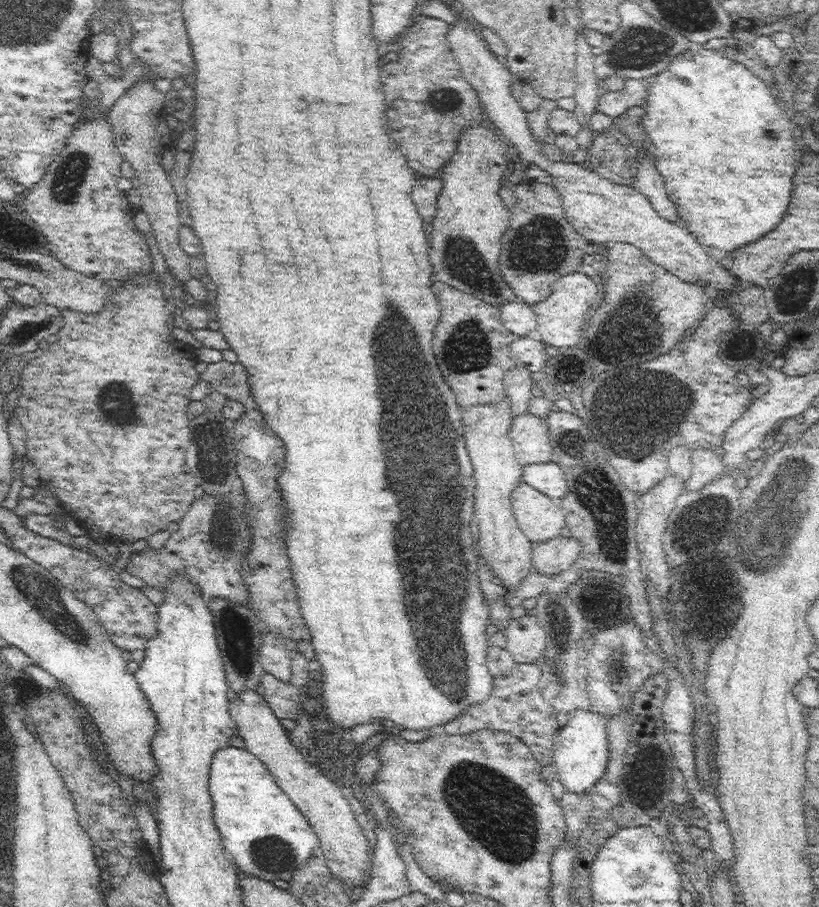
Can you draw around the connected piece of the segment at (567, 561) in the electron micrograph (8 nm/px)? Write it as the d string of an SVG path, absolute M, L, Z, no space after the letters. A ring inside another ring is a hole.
M558 533L533 544L533 566L541 575L561 573L578 562L582 550L581 542L575 536Z

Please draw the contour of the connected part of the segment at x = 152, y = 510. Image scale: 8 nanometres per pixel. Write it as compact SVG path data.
M136 270L136 272L132 272L132 274L126 274L121 278L122 284L118 287L109 287L108 292L104 294L104 302L102 302L102 308L100 310L96 310L96 312L84 312L82 310L78 310L77 308L72 308L71 306L64 306L64 308L60 309L60 314L62 315L62 324L60 328L58 328L58 332L55 332L56 341L49 345L49 347L44 350L44 353L35 359L32 359L28 363L24 363L22 366L22 371L20 372L20 382L22 385L22 397L17 401L15 405L15 412L18 414L18 418L22 421L22 427L24 427L24 431L26 431L26 456L34 462L34 465L38 469L40 473L40 479L42 484L44 484L48 489L52 490L54 494L63 502L63 507L65 513L73 516L86 530L92 529L94 532L97 532L101 539L108 538L111 536L122 538L123 540L128 540L129 542L134 543L138 539L148 539L151 535L156 533L159 530L166 529L170 522L179 521L187 512L188 509L192 506L192 503L196 500L196 496L194 495L194 490L196 490L197 482L194 478L194 475L190 473L190 470L185 466L185 454L187 448L190 444L191 431L189 428L189 420L187 418L187 410L188 406L190 406L191 394L190 390L192 390L192 386L197 383L200 375L194 369L196 361L190 360L190 358L186 358L186 352L182 350L182 348L178 348L176 346L176 338L172 336L172 332L174 332L174 327L181 324L180 321L180 313L181 310L173 304L173 301L168 300L166 294L162 292L162 282L160 282L160 277L152 271L149 270Z

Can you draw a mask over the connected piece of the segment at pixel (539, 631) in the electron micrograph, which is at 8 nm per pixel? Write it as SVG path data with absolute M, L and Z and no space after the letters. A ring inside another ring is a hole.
M534 615L512 619L503 632L506 650L516 663L534 663L547 649L547 630Z

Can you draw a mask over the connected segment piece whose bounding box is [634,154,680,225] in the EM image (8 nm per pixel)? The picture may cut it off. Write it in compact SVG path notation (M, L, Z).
M651 154L641 159L635 178L635 187L650 201L652 210L662 220L680 224L678 211L666 192L664 181L654 166Z

